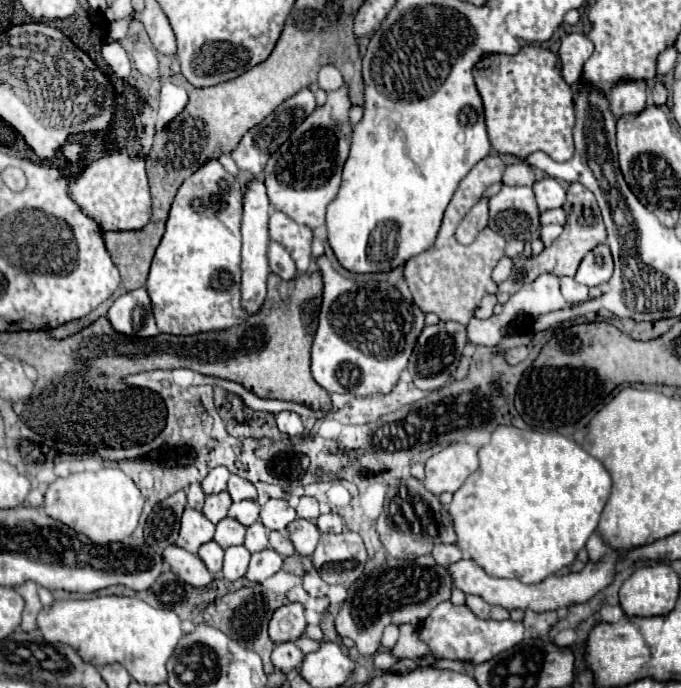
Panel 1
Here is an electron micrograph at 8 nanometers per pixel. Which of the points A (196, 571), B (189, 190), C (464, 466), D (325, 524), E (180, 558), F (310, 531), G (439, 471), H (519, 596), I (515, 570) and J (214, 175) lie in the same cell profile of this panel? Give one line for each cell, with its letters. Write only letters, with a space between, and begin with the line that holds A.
A E
B J
C G
D
F
H
I

